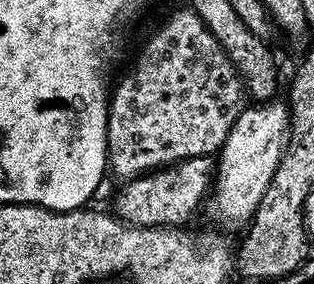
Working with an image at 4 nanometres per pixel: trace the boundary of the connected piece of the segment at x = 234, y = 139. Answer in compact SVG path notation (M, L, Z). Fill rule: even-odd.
M267 101L240 110L233 129L229 129L229 137L217 152L213 194L206 200L205 211L211 214L213 222L223 227L242 228L251 222L265 189L269 189L289 130L288 104L279 102Z

